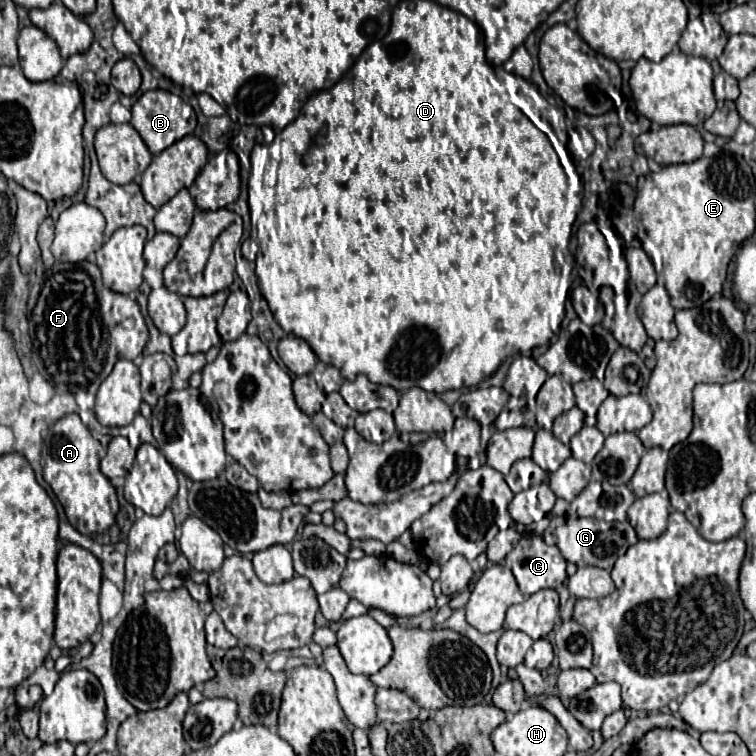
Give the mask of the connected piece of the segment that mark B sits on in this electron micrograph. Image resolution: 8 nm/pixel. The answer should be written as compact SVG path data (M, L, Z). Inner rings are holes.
M154 89L154 91L142 93L140 99L132 105L132 121L130 123L140 133L146 147L150 149L150 153L164 151L166 147L170 147L180 137L193 133L197 127L197 117L191 105L180 98L170 99L174 96L177 95L162 91L162 89Z

